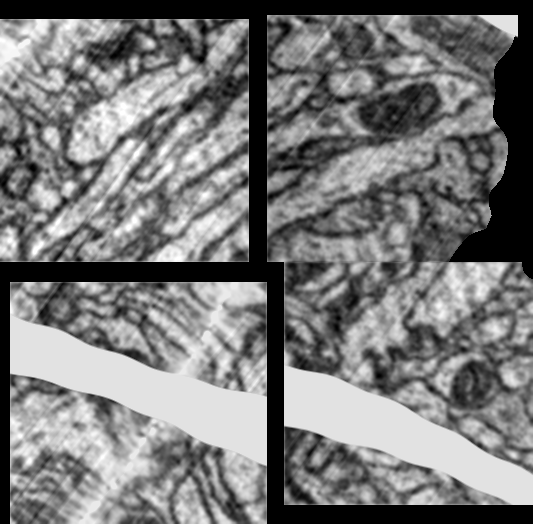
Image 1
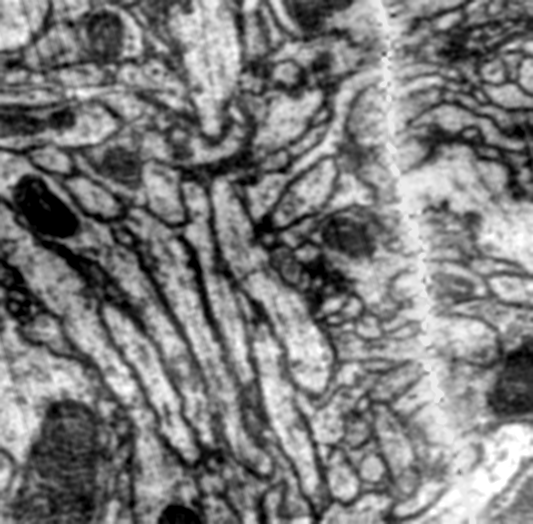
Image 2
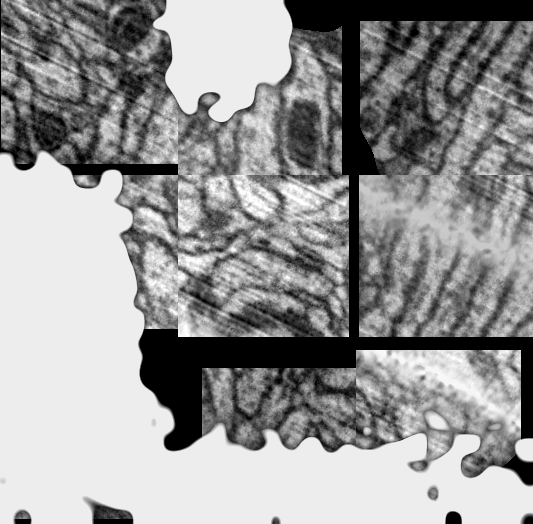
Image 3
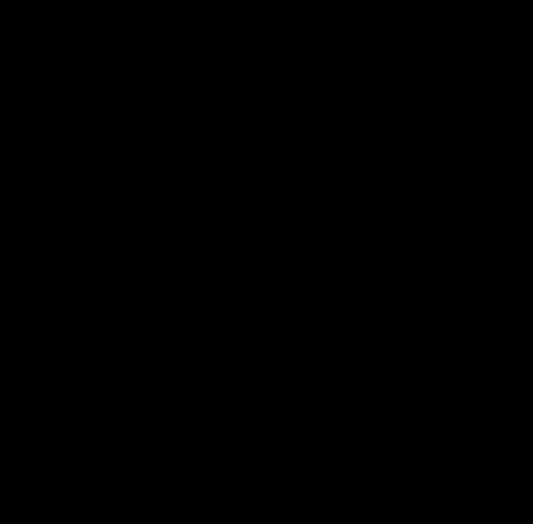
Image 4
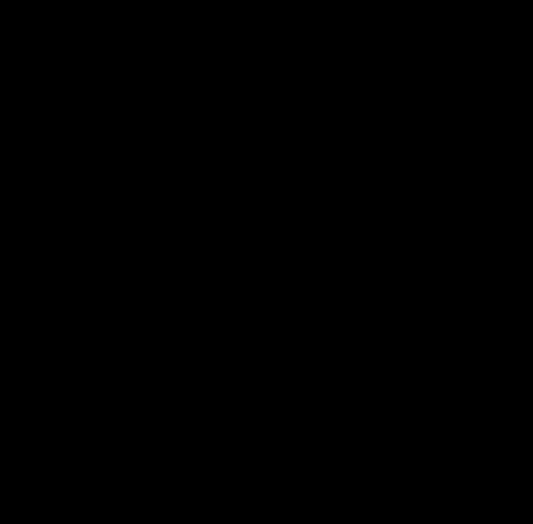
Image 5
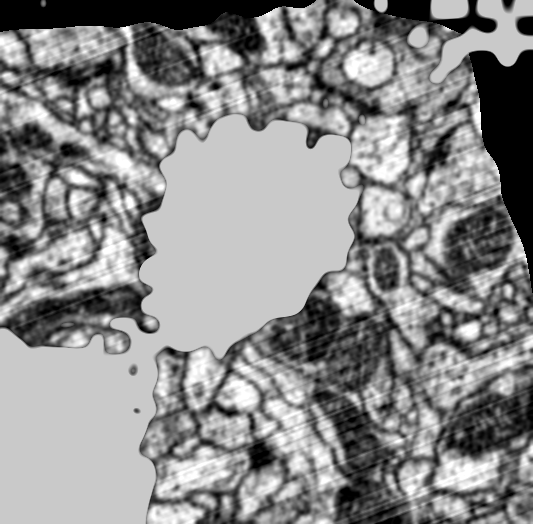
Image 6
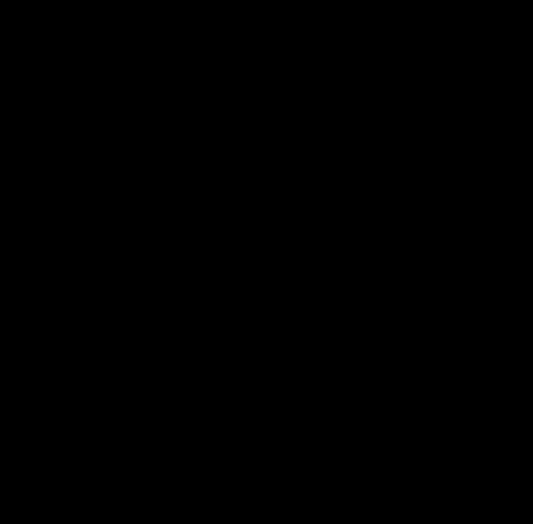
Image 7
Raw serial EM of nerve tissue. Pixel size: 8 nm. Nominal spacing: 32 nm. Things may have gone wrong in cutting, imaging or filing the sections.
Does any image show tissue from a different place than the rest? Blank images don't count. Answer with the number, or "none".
6

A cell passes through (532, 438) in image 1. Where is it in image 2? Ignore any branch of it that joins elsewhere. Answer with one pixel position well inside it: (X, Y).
(59, 45)

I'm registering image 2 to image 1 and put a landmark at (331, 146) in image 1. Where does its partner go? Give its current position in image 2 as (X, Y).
(90, 273)

